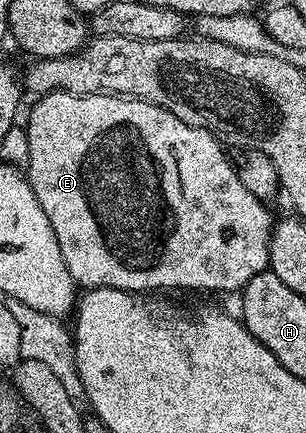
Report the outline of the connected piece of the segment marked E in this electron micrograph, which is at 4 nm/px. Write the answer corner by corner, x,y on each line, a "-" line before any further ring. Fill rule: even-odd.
51,91
48,95
34,100
31,112
27,115
25,126
29,137
29,165
25,174
33,193
57,233
57,245
61,245
61,257
69,269
69,277
80,288
108,287
122,291
155,293
158,287
188,287
191,291
235,291
242,292
243,286
257,273
268,270
269,245
273,218
267,212
268,204
253,197
245,185
241,185
231,164
224,144
211,132
181,121
164,107
158,107
144,99
132,99
126,95
78,95
68,91

